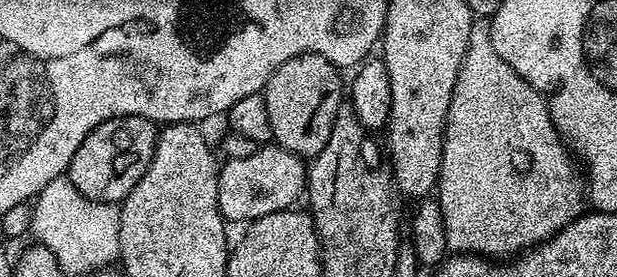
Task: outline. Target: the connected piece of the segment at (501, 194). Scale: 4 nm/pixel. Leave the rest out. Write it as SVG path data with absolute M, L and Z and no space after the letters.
M472 20L469 45L455 84L451 106L447 112L447 126L443 128L443 162L439 168L437 200L445 223L445 239L448 250L459 255L482 255L488 259L511 259L543 241L548 241L556 233L564 232L570 221L576 221L585 212L585 181L577 165L577 170L575 170L574 163L576 165L563 138L560 137L555 129L555 124L551 121L547 110L547 98L535 90L532 85L525 83L525 79L518 77L513 71L513 67L509 67L509 63L505 63L505 59L501 59L501 55L497 55L493 51L488 26L482 20Z

